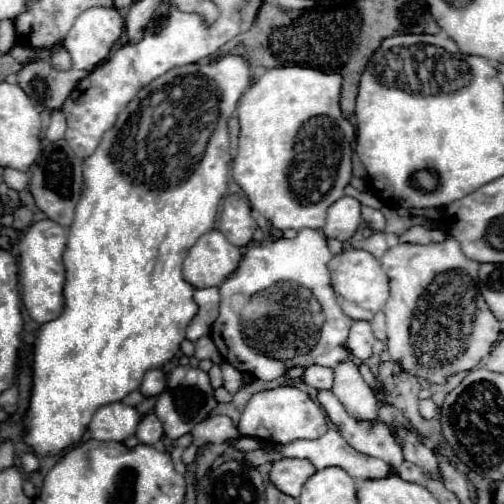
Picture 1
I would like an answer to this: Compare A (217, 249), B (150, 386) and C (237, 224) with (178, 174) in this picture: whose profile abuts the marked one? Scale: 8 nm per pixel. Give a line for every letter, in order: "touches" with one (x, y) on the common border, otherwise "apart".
A: touches (185, 257)
B: touches (145, 373)
C: touches (218, 212)

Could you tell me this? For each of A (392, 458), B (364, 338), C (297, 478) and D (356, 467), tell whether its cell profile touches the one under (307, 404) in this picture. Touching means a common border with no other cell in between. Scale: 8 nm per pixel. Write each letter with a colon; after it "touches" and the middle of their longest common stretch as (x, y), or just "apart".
A: touches (324, 411)
B: apart
C: apart
D: touches (303, 439)

